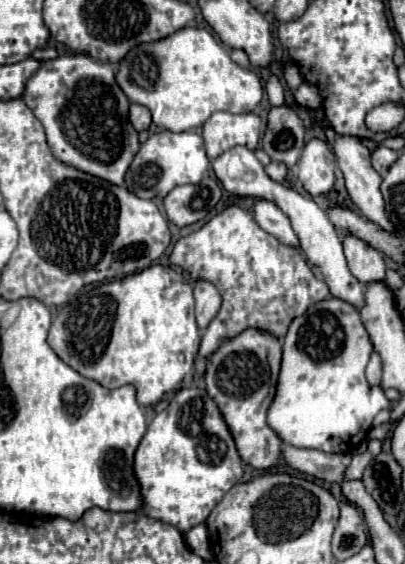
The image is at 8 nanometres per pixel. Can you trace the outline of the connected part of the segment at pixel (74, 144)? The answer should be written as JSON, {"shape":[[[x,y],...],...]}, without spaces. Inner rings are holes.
{"shape":[[[62,55],[56,59],[42,61],[38,71],[30,77],[30,81],[26,81],[22,101],[36,115],[36,119],[44,125],[50,151],[58,161],[62,161],[64,165],[76,167],[84,173],[90,173],[98,179],[110,181],[114,185],[124,185],[124,173],[128,171],[130,161],[138,153],[140,141],[138,141],[136,129],[128,121],[130,101],[124,95],[124,91],[118,87],[112,65],[96,63],[88,55]],[[104,151],[106,151],[108,159],[98,157]]]}

